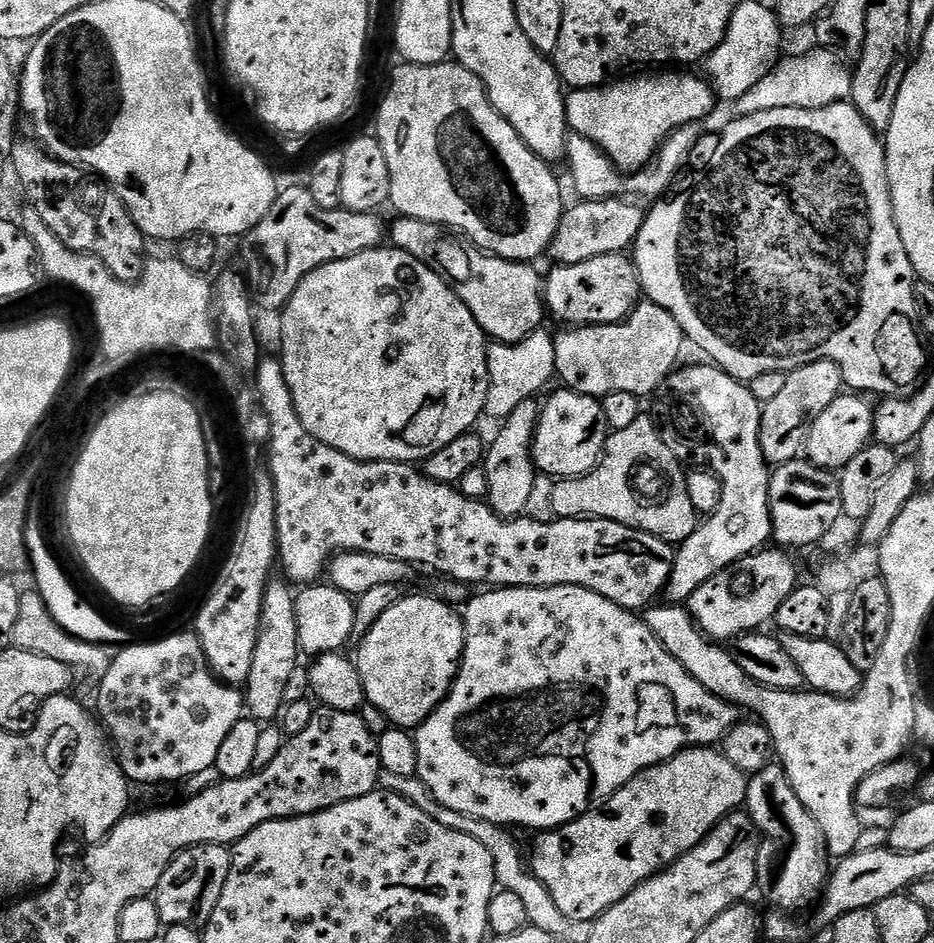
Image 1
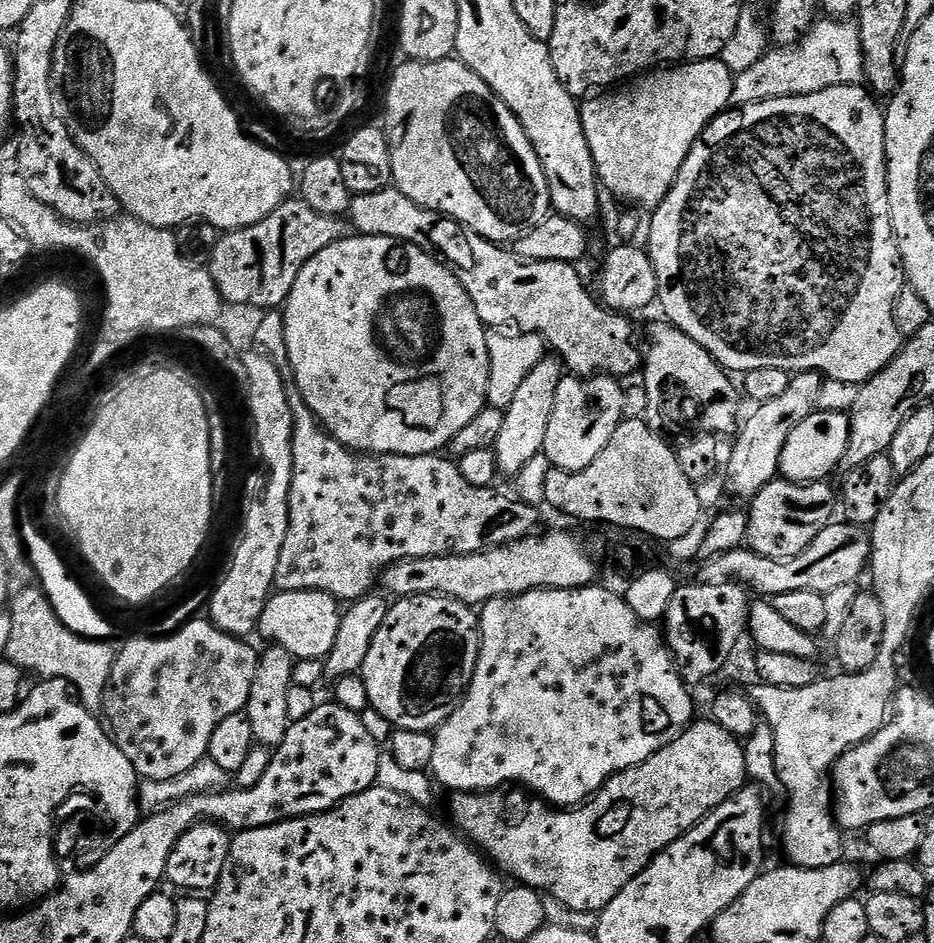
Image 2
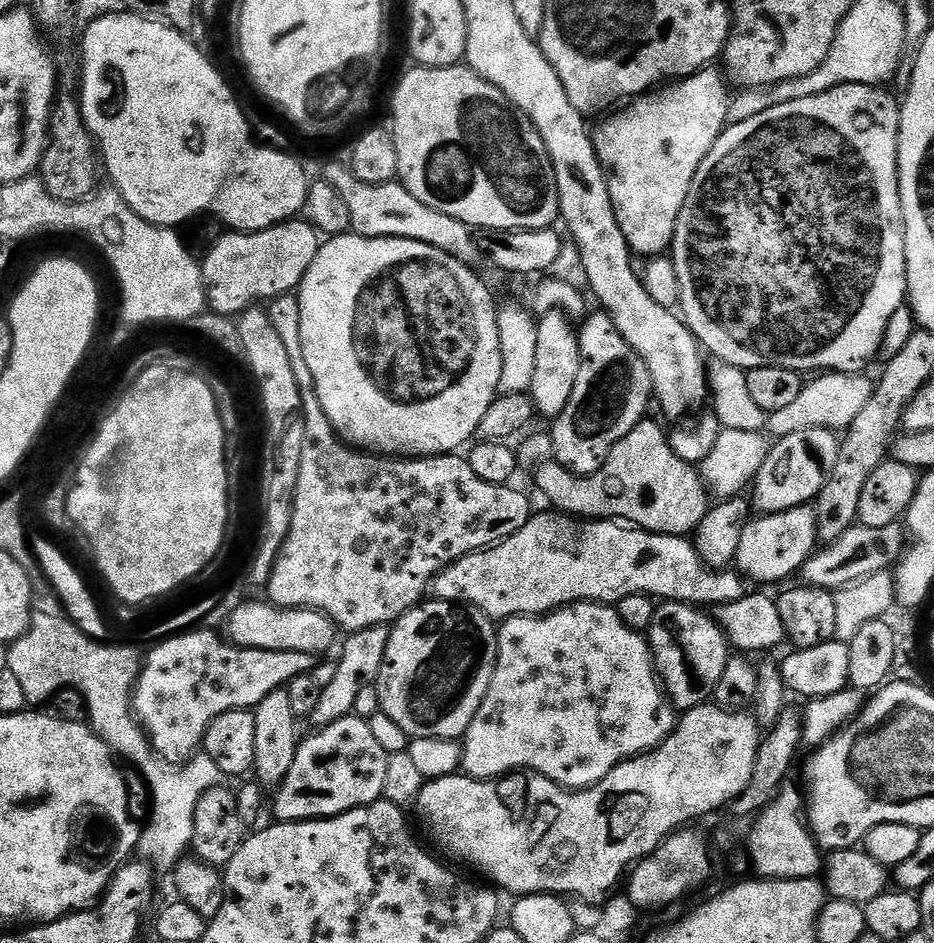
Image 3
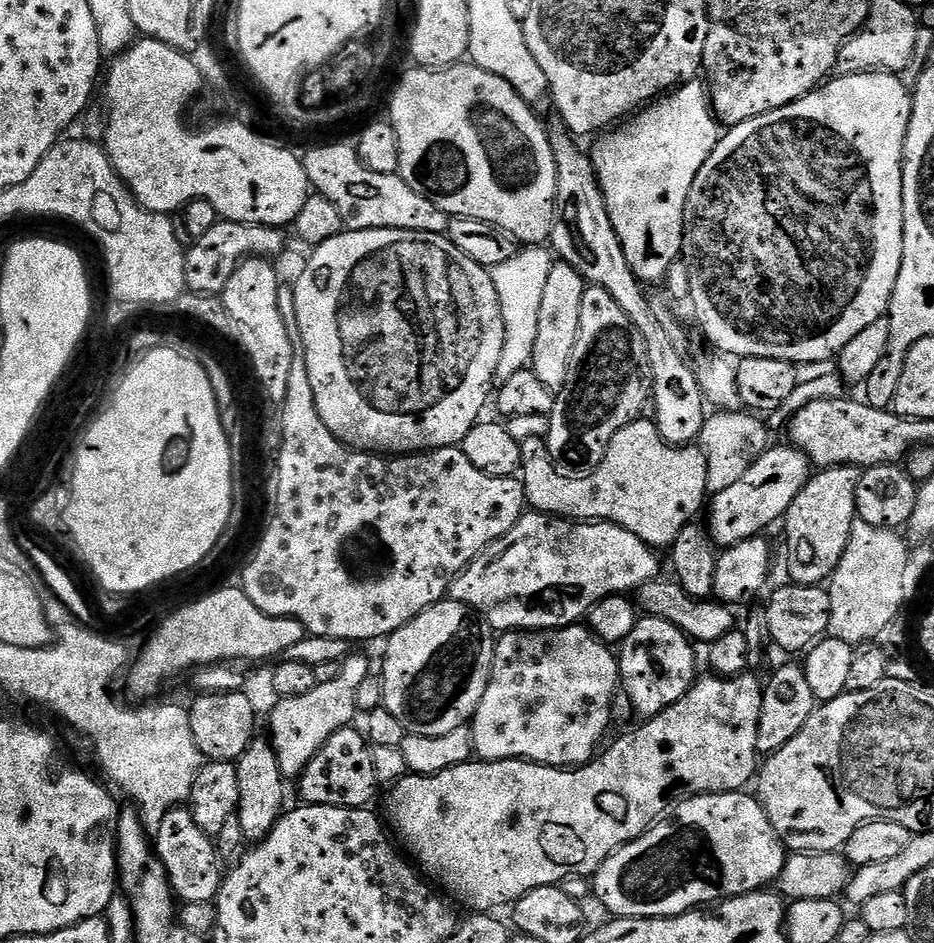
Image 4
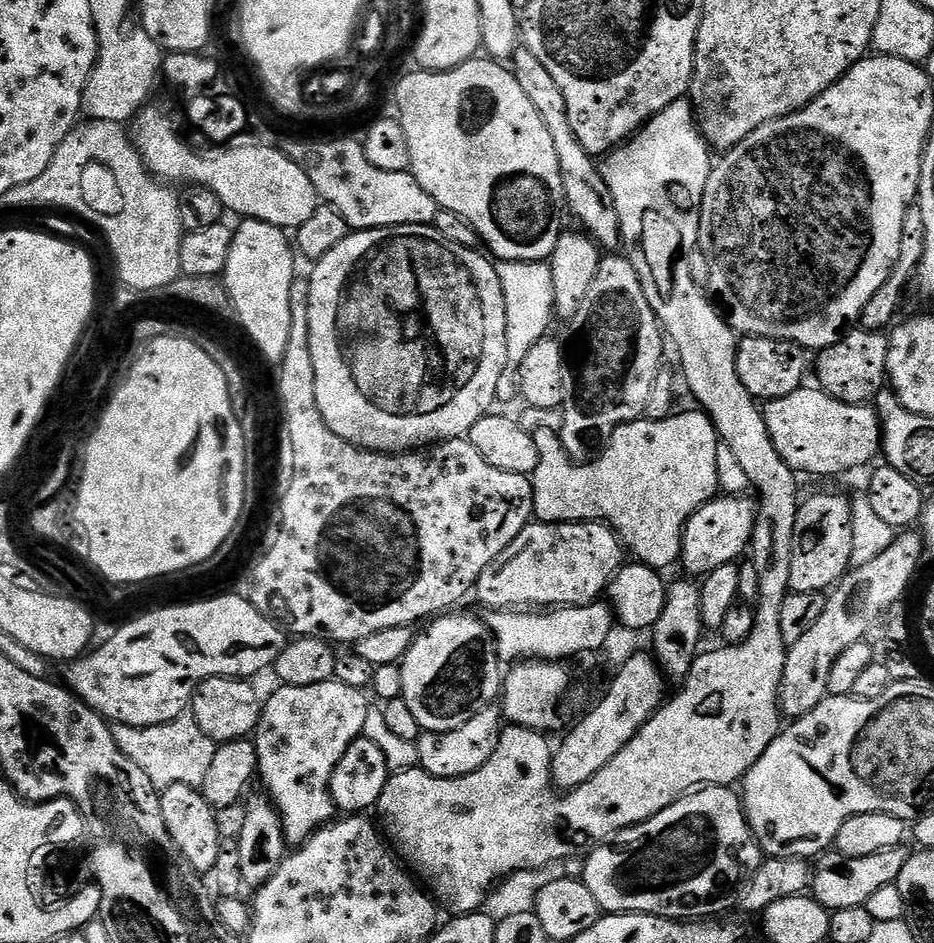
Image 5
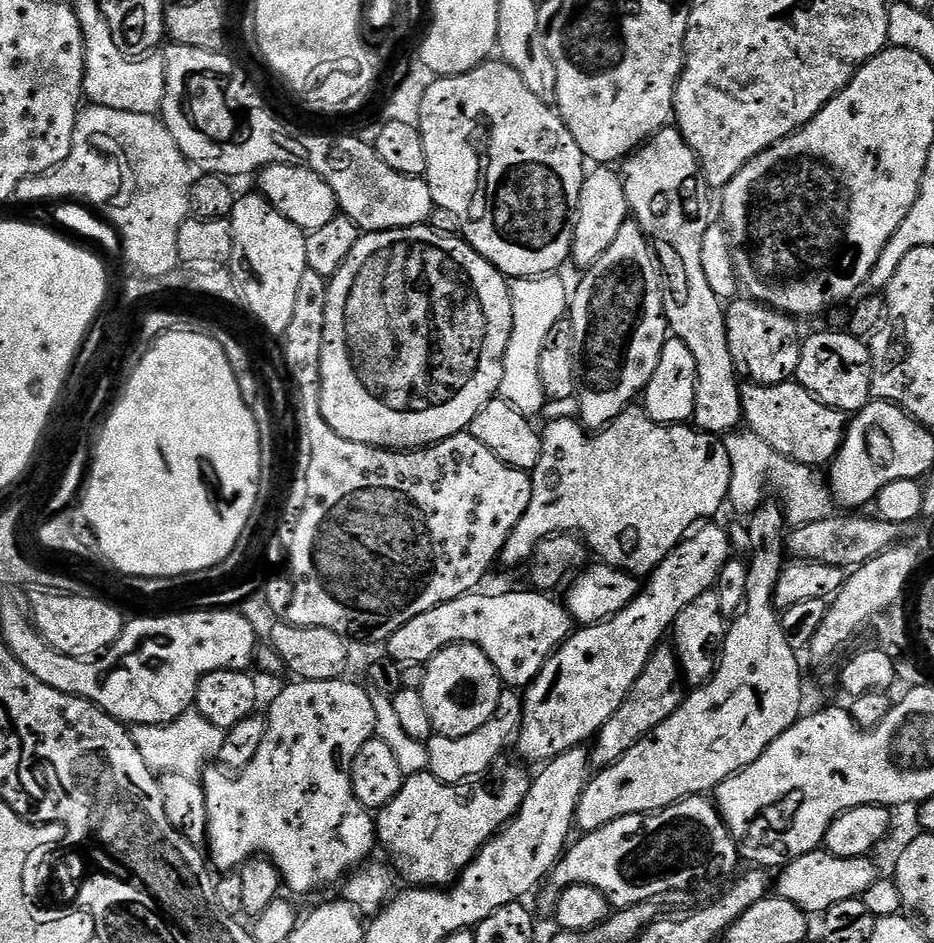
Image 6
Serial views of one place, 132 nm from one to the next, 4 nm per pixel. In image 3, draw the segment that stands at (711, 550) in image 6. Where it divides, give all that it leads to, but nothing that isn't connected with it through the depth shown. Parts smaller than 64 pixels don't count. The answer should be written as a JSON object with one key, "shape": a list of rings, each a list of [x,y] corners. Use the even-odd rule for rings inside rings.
{"shape":[[[825,426],[802,428],[777,439],[769,447],[766,462],[762,462],[750,488],[750,500],[755,511],[767,514],[815,501],[822,490],[826,474],[831,473],[832,467],[836,465],[839,453],[837,433]]]}

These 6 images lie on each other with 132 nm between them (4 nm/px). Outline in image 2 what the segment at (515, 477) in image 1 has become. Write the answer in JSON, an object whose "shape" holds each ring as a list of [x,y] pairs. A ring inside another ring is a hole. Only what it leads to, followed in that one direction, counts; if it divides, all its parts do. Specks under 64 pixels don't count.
{"shape":[[[545,355],[514,394],[514,402],[503,409],[502,431],[498,433],[494,445],[496,461],[503,475],[515,478],[532,458],[543,453],[546,430],[550,427],[550,414],[554,414],[554,398],[558,398],[558,386],[565,375],[563,363],[555,355]]]}

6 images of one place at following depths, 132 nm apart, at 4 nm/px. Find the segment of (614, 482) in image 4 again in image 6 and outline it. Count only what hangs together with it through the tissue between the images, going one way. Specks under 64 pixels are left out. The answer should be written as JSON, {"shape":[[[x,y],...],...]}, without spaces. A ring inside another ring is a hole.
{"shape":[[[629,410],[623,412],[613,424],[607,428],[599,429],[595,434],[589,435],[583,424],[576,420],[550,420],[543,425],[542,439],[540,441],[540,457],[535,468],[531,469],[532,493],[530,494],[530,506],[526,506],[526,514],[522,514],[522,518],[518,522],[518,526],[514,526],[514,530],[510,534],[510,538],[506,538],[504,549],[500,552],[499,563],[505,564],[508,568],[516,568],[519,564],[524,565],[531,559],[536,547],[543,540],[557,534],[575,534],[583,539],[585,545],[593,553],[596,552],[603,563],[608,564],[611,568],[621,568],[624,572],[628,572],[631,576],[637,578],[647,577],[651,572],[659,566],[670,553],[675,550],[677,544],[689,535],[701,522],[707,521],[720,507],[725,507],[728,499],[728,491],[730,490],[730,478],[732,471],[730,470],[730,454],[726,454],[726,446],[723,439],[717,438],[711,432],[701,432],[695,426],[688,424],[656,424],[650,419],[647,412],[643,410]]]}

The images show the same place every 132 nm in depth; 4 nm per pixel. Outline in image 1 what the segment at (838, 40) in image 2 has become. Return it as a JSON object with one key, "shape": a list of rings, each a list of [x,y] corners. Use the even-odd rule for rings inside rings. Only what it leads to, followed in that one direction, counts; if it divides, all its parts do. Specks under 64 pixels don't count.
{"shape":[[[817,50],[808,52],[805,56],[792,56],[781,59],[779,64],[753,86],[742,98],[717,103],[712,113],[702,122],[708,132],[723,134],[730,125],[741,116],[753,116],[766,110],[782,110],[783,108],[797,108],[798,110],[818,110],[822,106],[843,104],[852,99],[852,75],[850,68],[843,64],[841,57],[834,51]]]}

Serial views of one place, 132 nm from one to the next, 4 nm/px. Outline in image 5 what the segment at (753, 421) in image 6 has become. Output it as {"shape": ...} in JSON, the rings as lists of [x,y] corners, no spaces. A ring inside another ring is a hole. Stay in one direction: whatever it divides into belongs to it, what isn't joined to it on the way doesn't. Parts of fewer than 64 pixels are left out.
{"shape":[[[805,386],[786,398],[769,400],[762,411],[778,454],[797,474],[840,476],[863,464],[871,465],[871,460],[881,455],[882,425],[875,407],[847,404],[819,386]]]}

